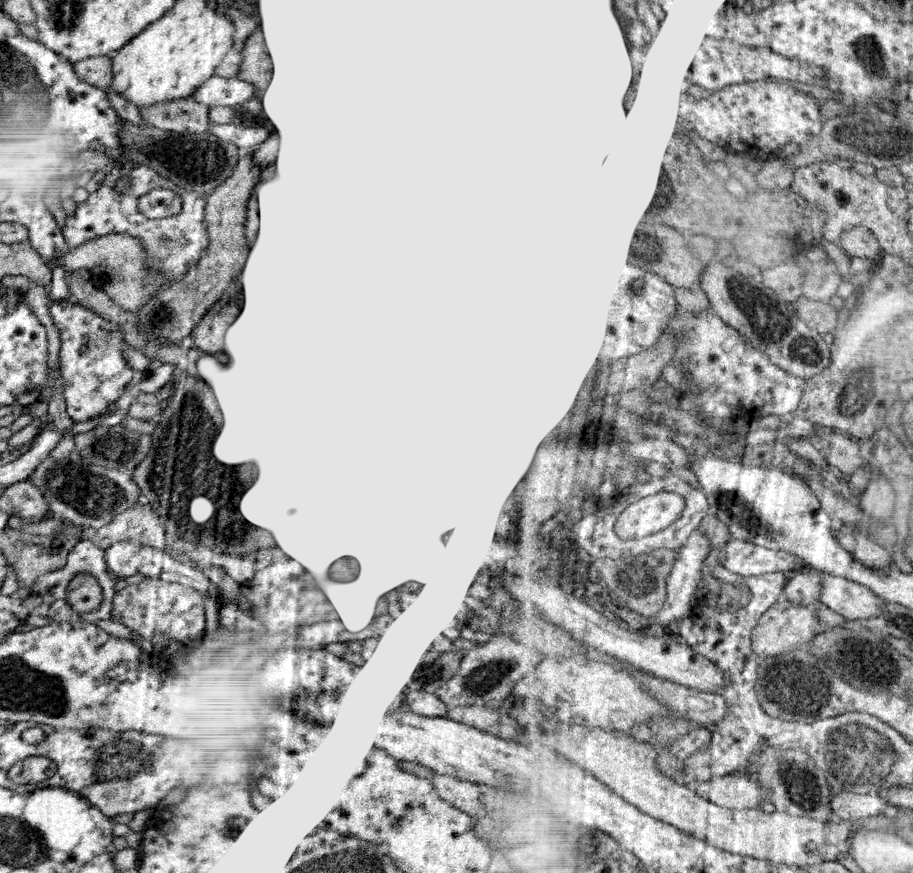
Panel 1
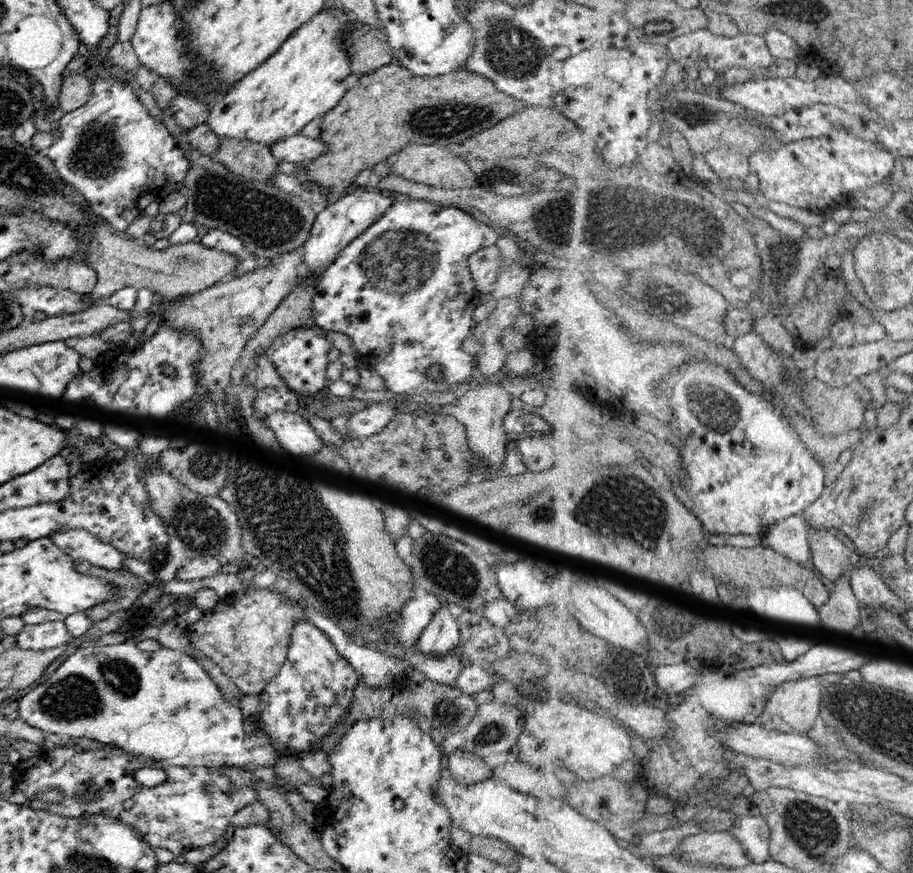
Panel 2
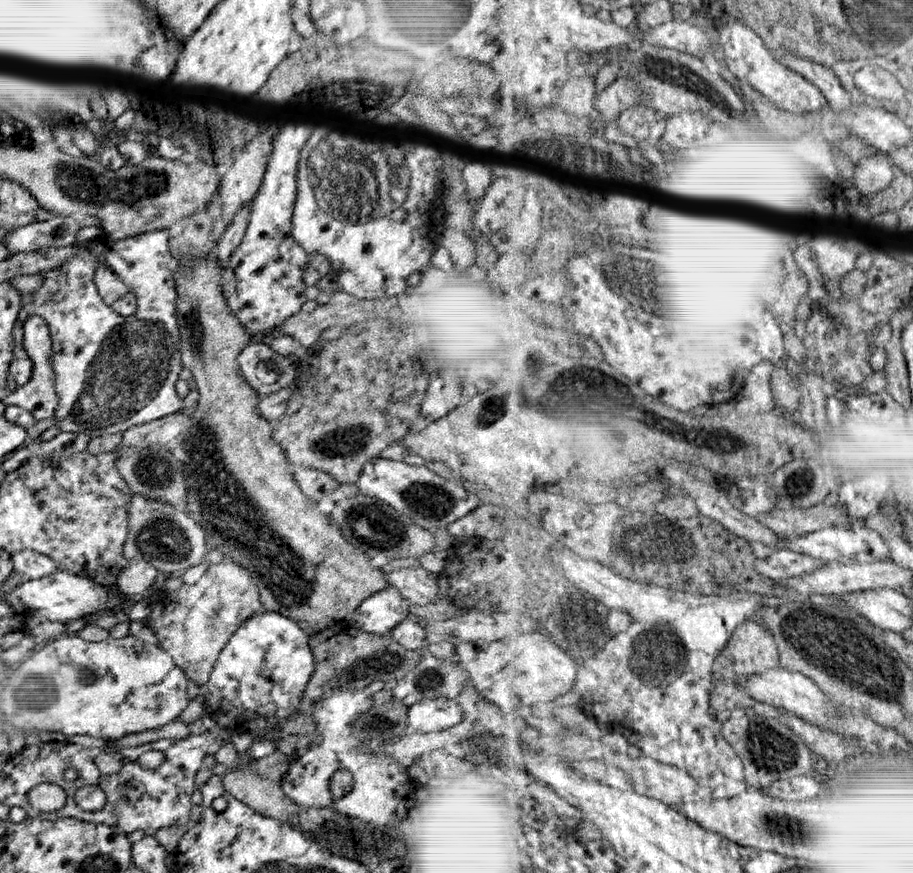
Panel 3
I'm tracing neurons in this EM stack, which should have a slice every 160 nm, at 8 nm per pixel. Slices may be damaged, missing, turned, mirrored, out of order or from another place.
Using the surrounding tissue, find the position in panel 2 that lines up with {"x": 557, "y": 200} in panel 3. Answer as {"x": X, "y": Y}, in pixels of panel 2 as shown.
{"x": 616, "y": 293}

